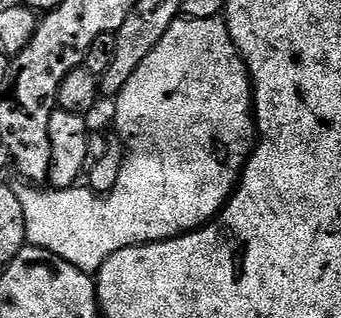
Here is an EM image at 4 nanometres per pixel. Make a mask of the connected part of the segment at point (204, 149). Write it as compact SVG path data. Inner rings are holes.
M179 17L160 37L160 45L140 61L140 69L128 77L128 85L116 97L118 103L114 107L114 123L116 133L122 138L122 143L126 146L126 158L122 160L120 177L116 185L105 194L91 191L89 186L75 185L73 187L63 187L61 189L47 189L42 185L22 185L17 188L20 197L20 205L24 208L24 225L26 226L26 242L29 246L48 249L56 257L68 261L68 265L76 265L76 269L87 273L97 273L104 265L104 261L112 253L116 253L125 247L139 247L141 243L159 243L165 239L175 239L178 235L184 235L187 231L197 231L210 220L215 219L221 213L222 207L231 195L234 194L235 187L238 186L239 179L242 178L242 170L246 168L246 161L250 158L251 150L256 142L256 124L254 121L254 97L250 85L250 73L246 69L246 62L239 55L236 45L230 40L230 34L225 22L221 18L209 19L208 21L196 21Z

